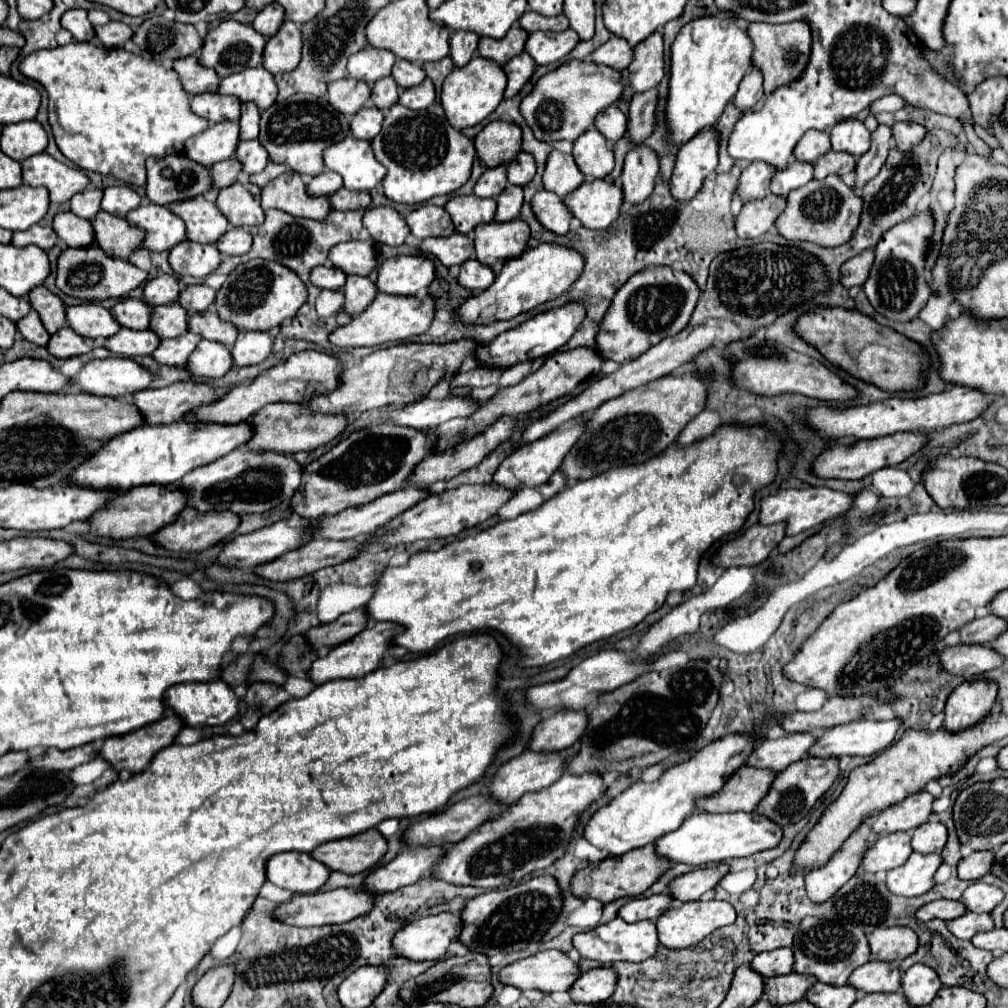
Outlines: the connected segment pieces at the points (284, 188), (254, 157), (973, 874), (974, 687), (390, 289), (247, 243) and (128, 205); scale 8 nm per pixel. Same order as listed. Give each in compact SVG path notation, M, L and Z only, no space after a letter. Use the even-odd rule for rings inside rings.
M283 173L277 179L269 181L261 189L261 207L263 209L279 209L293 217L305 217L305 219L317 219L321 221L331 211L329 201L315 199L307 195L305 183L301 181L299 173Z
M257 139L253 141L241 141L237 145L237 159L243 167L243 175L253 175L253 173L259 173L265 169L269 157L267 157L267 151L263 149L263 145L259 145Z
M975 851L969 857L965 857L965 859L959 861L957 875L963 881L977 881L985 873L989 873L991 861L993 861L993 853L991 851Z
M987 679L965 681L953 689L945 705L947 731L961 731L979 723L993 707L997 699L997 683Z
M397 255L383 261L375 281L377 291L389 295L417 295L435 279L433 261L423 255Z
M233 227L217 241L217 249L223 255L245 255L251 249L251 235L243 227Z
M107 187L103 191L103 201L101 201L101 209L115 215L115 217L125 217L131 209L139 207L141 197L131 189L131 187Z

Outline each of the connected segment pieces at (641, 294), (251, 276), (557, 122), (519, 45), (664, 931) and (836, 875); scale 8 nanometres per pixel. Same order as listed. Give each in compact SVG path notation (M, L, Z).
M649 269L647 273L637 273L615 293L615 299L601 321L599 333L595 335L595 351L605 361L615 363L639 357L651 345L683 331L691 319L697 299L699 287L691 277L687 277L687 273L679 273L675 269Z
M253 259L237 265L223 287L217 291L213 309L221 321L233 323L239 331L269 331L271 327L279 327L285 319L295 317L299 307L307 301L307 287L291 273L291 269L283 269L283 265L275 265L275 261Z
M567 61L535 83L533 91L521 101L519 111L539 141L575 141L589 129L597 113L621 97L621 91L621 75L615 69L585 61Z
M513 25L507 31L507 37L499 41L491 41L491 37L481 37L477 51L479 51L479 57L493 59L495 63L505 65L511 57L523 53L525 41L527 41L527 35L523 33L523 29L519 29L519 25Z
M693 901L693 903L681 903L677 907L671 907L657 919L657 933L659 943L667 949L685 949L691 945L697 945L707 935L711 935L715 929L725 927L735 921L735 909L727 901Z
M861 823L861 827L843 843L843 847L833 853L829 865L823 869L815 869L805 875L807 897L813 903L823 903L833 897L859 869L859 857L863 857L863 849L867 849L865 839L869 837L871 827Z

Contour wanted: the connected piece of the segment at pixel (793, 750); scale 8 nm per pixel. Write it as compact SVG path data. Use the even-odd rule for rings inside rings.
M774 725L768 737L763 739L759 745L755 745L745 765L781 773L791 763L803 759L807 749L813 743L815 743L815 737L811 737L809 733L788 734L779 725Z

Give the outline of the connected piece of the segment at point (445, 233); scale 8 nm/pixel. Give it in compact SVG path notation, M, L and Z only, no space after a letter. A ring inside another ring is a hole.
M423 205L419 209L413 209L405 217L405 223L409 225L411 235L415 239L449 237L455 231L455 227L451 225L451 217L447 215L447 211L441 209L441 207L433 207L433 205Z

